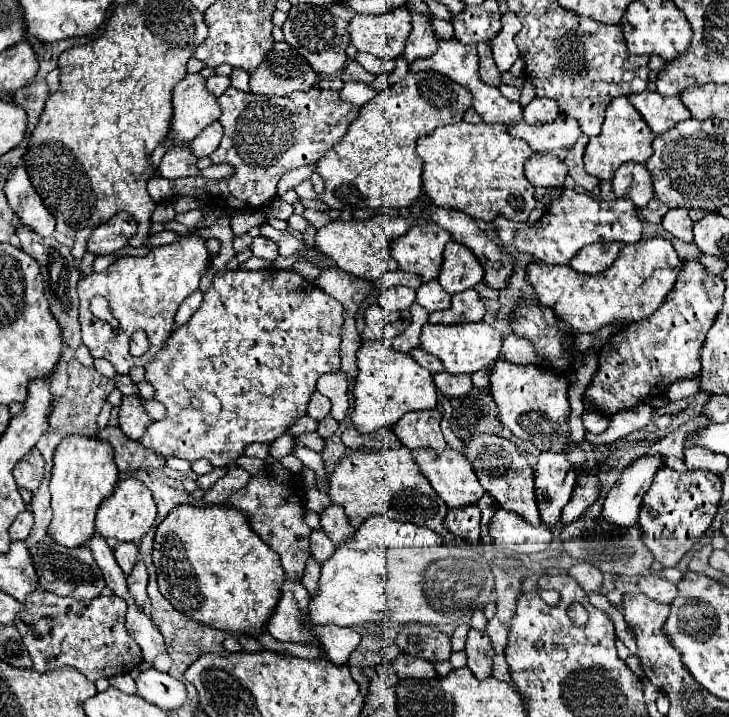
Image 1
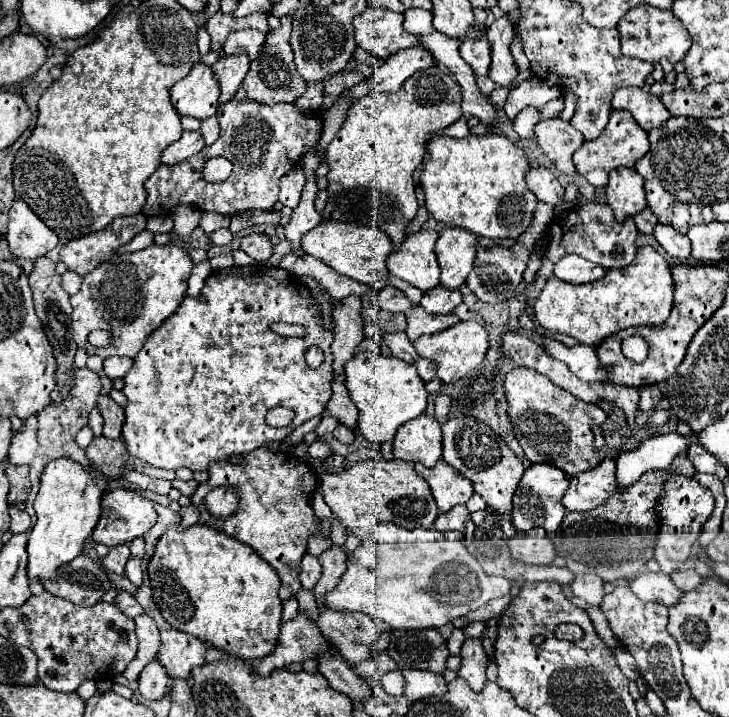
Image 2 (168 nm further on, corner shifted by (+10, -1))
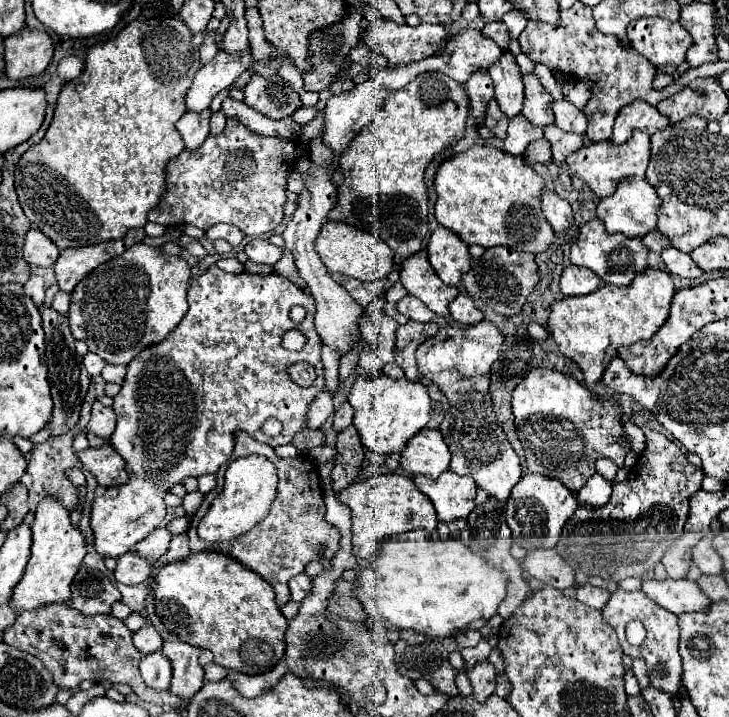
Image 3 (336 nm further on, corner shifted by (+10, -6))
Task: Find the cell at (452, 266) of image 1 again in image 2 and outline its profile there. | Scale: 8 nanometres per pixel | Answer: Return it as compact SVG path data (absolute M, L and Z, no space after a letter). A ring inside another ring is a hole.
M447 227L439 233L435 255L441 267L441 285L459 289L473 269L477 237L459 227Z

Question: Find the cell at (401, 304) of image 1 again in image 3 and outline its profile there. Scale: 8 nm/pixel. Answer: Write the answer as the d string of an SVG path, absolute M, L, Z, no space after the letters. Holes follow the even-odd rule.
M409 294L397 302L397 310L415 322L431 322L435 318L435 314L419 298Z

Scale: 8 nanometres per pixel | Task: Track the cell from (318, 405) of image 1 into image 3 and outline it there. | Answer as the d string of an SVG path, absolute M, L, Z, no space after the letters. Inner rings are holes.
M349 426L337 436L337 464L331 472L333 478L333 490L341 492L349 488L363 464L365 458L365 448L361 444L361 438L357 436L357 430Z

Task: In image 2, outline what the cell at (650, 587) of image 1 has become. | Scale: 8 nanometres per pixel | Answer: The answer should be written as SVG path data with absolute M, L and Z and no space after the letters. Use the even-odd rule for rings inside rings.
M641 573L631 581L631 591L645 599L645 601L657 601L663 605L675 605L681 599L681 589L677 589L669 575L665 573Z

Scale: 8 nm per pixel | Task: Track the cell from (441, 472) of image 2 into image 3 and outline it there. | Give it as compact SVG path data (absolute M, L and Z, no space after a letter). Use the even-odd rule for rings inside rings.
M447 470L437 480L415 476L413 482L433 502L437 518L443 522L467 518L467 514L475 508L477 484L469 476L459 476Z

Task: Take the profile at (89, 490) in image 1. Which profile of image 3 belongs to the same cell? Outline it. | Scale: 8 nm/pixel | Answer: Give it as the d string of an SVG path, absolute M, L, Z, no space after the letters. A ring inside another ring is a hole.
M45 498L35 512L35 522L31 526L33 530L33 544L31 544L31 558L27 562L25 574L21 576L19 584L13 588L11 602L13 610L17 614L25 610L37 610L47 604L63 604L71 600L71 580L81 568L81 562L85 558L85 538L81 530L77 530L71 524L69 510L65 510L55 498Z

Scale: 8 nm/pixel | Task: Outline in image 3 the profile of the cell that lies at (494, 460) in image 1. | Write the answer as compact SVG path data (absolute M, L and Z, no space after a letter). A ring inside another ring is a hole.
M481 322L477 326L441 326L437 334L429 336L417 348L417 368L421 376L439 386L449 402L439 430L451 450L451 470L455 474L473 476L477 486L487 490L489 496L507 502L509 490L521 480L521 464L497 422L489 394L489 372L499 358L503 340L503 332L493 322Z

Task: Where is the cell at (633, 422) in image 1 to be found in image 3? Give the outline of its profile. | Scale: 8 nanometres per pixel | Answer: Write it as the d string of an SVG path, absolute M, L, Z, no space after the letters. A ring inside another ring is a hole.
M649 268L645 274L637 274L637 278L633 280L633 286L629 286L625 290L621 290L619 286L603 284L593 294L589 294L589 298L563 298L563 300L555 302L551 306L551 316L549 316L547 328L549 328L551 338L557 342L559 350L563 352L563 356L573 360L583 370L587 388L593 388L595 382L605 372L605 368L609 366L609 362L617 356L619 348L631 346L633 342L639 342L639 340L647 340L663 326L663 322L669 316L669 306L671 306L673 294L675 294L675 286L673 286L671 276L657 268Z

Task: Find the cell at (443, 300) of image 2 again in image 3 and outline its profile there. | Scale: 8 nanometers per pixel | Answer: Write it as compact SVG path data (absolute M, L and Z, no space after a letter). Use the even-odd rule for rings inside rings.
M459 294L451 302L449 310L451 310L453 320L457 320L459 324L465 324L465 326L473 326L473 324L479 324L479 322L485 320L483 312L475 306L475 302L469 296L463 296L463 294Z

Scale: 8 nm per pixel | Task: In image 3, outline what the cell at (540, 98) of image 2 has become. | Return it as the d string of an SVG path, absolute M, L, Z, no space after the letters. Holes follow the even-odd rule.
M519 114L517 118L509 120L509 132L507 132L507 138L503 140L503 150L515 156L523 154L527 144L541 136L543 136L543 130L529 124L529 120L523 114Z

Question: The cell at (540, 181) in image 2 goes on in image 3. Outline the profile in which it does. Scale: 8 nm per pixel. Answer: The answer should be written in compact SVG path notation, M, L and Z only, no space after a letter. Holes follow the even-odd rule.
M545 190L541 208L543 208L543 214L549 220L549 224L553 226L557 236L563 236L573 226L573 208L559 194Z

